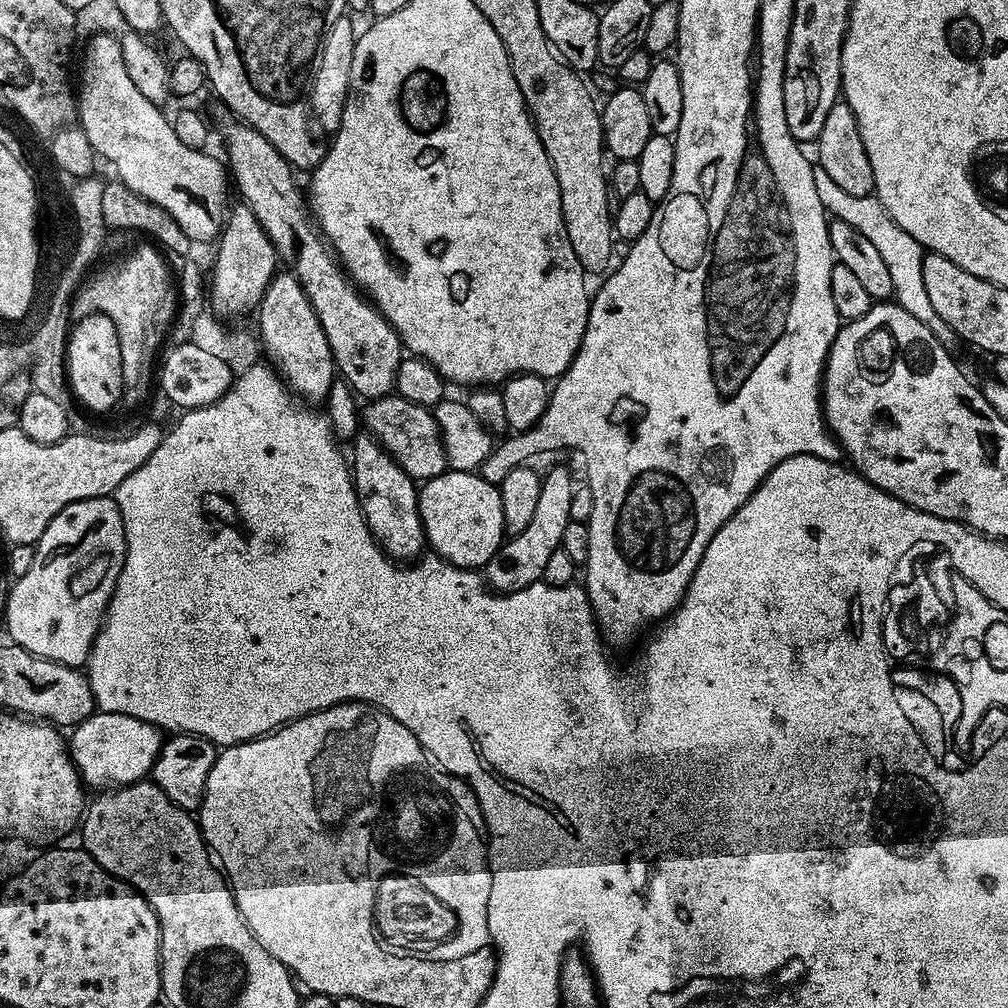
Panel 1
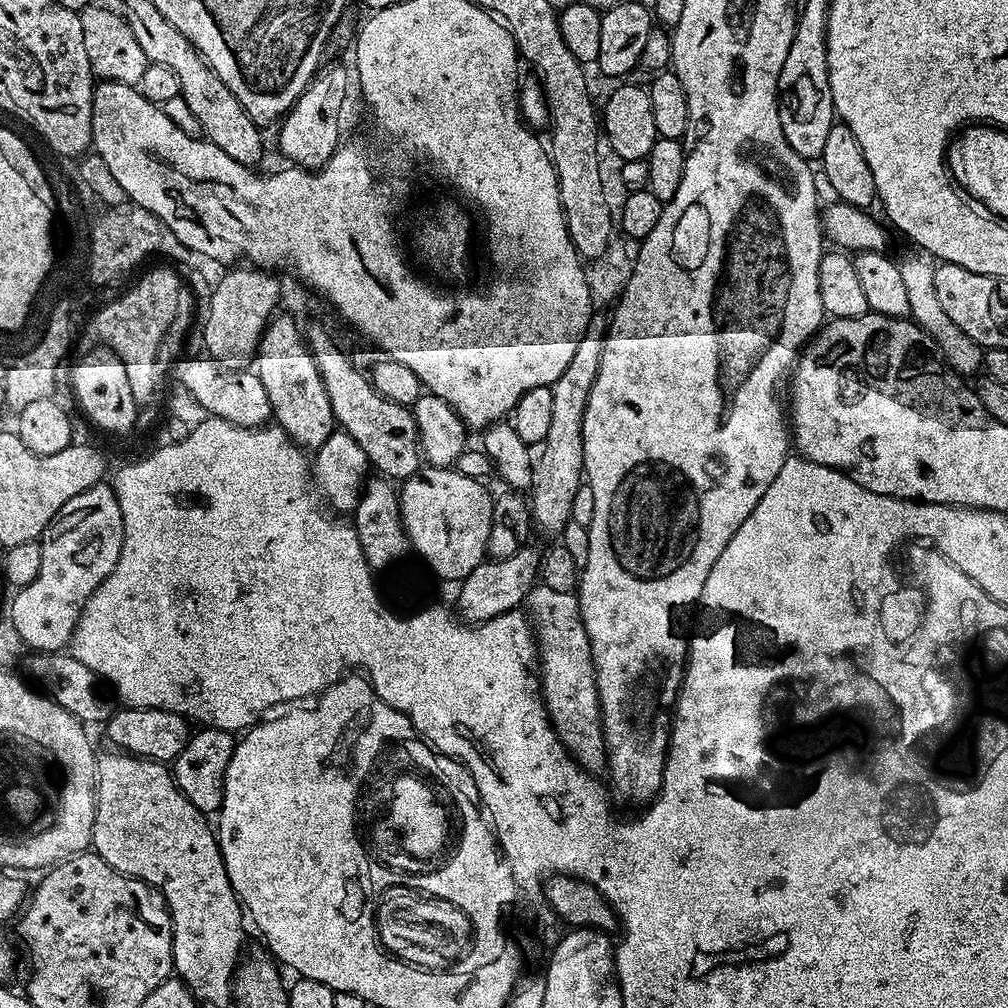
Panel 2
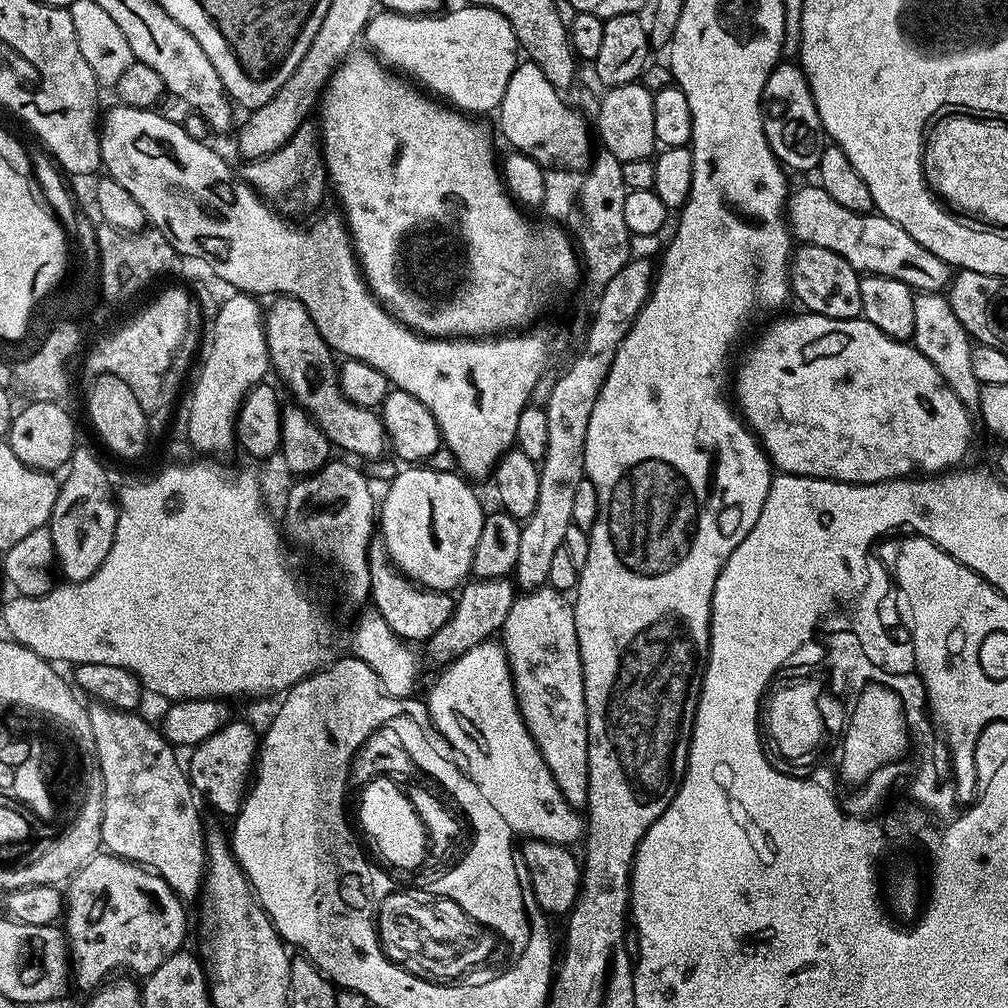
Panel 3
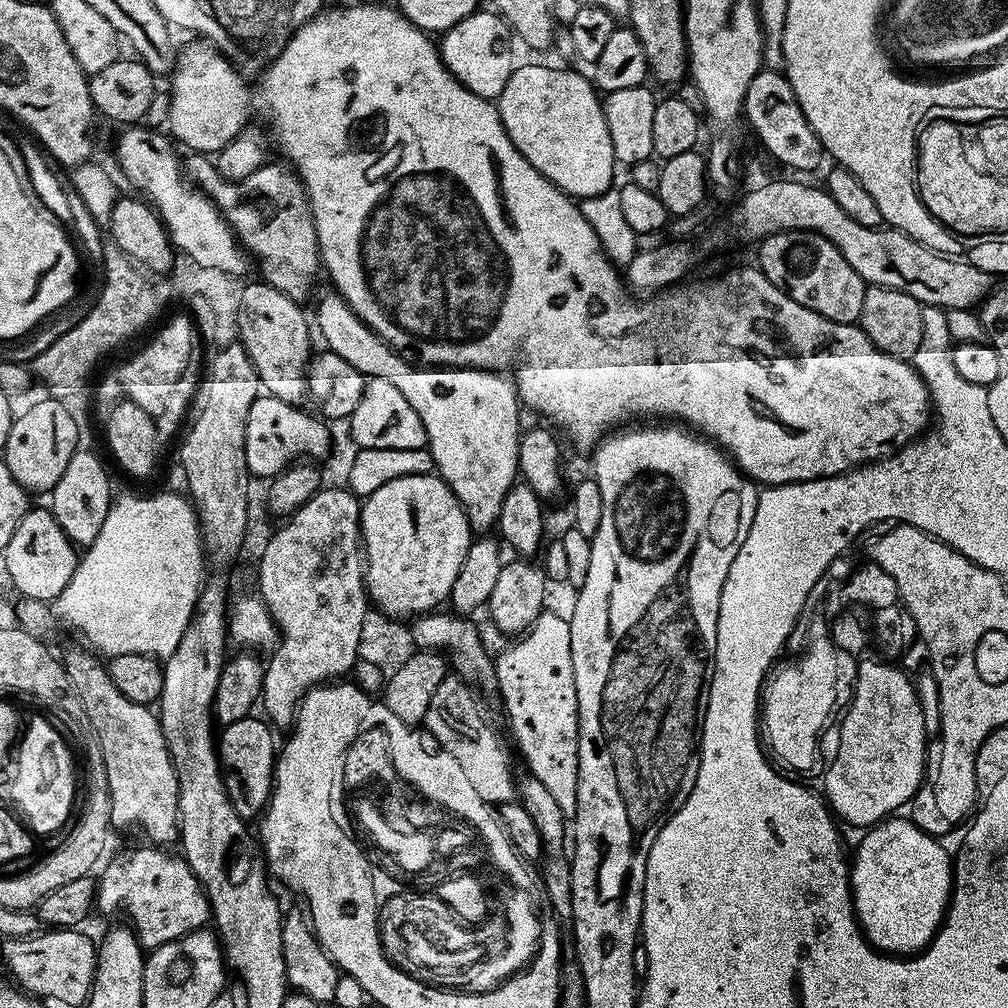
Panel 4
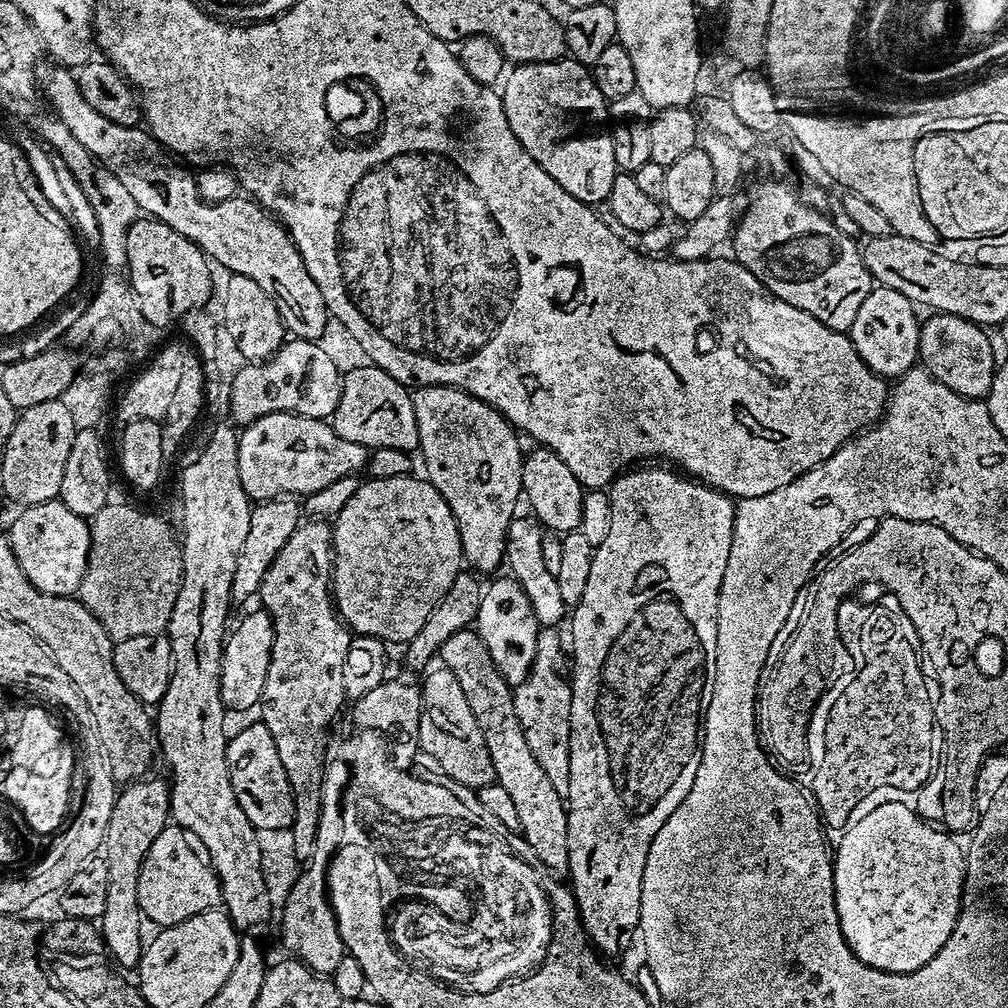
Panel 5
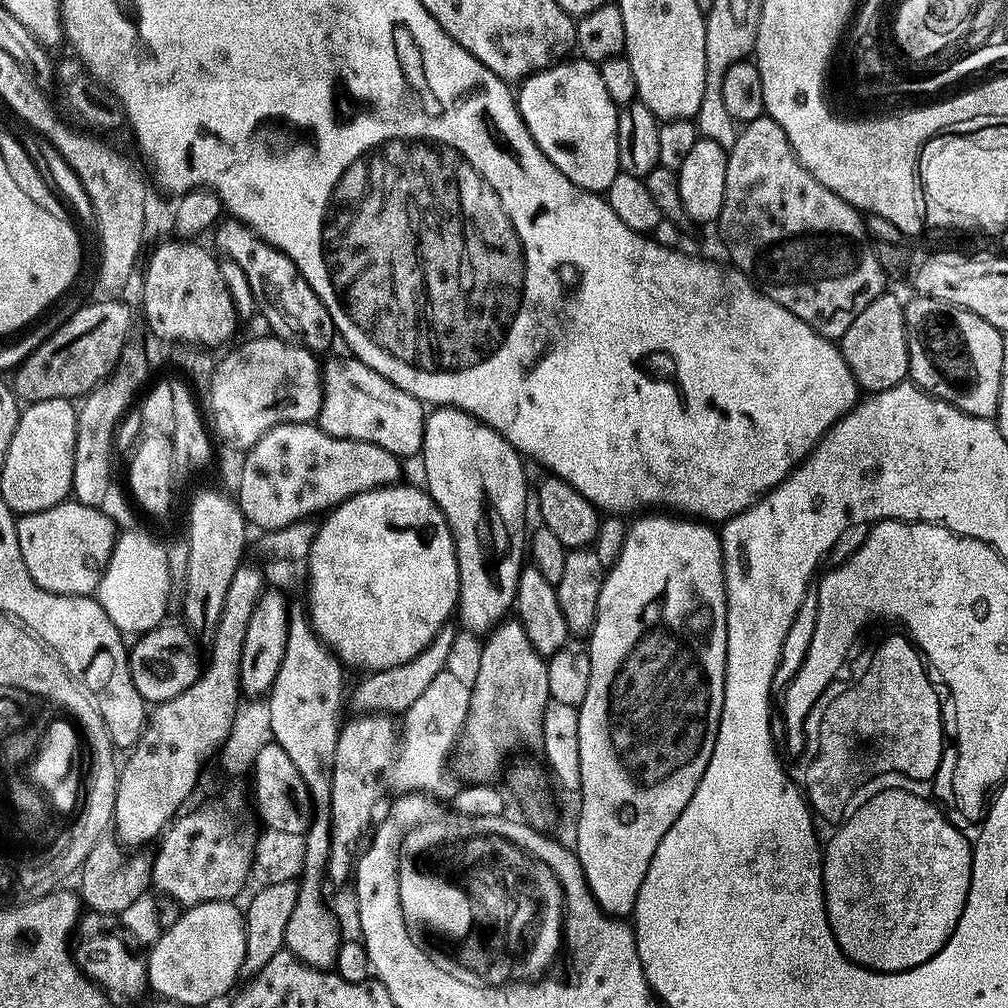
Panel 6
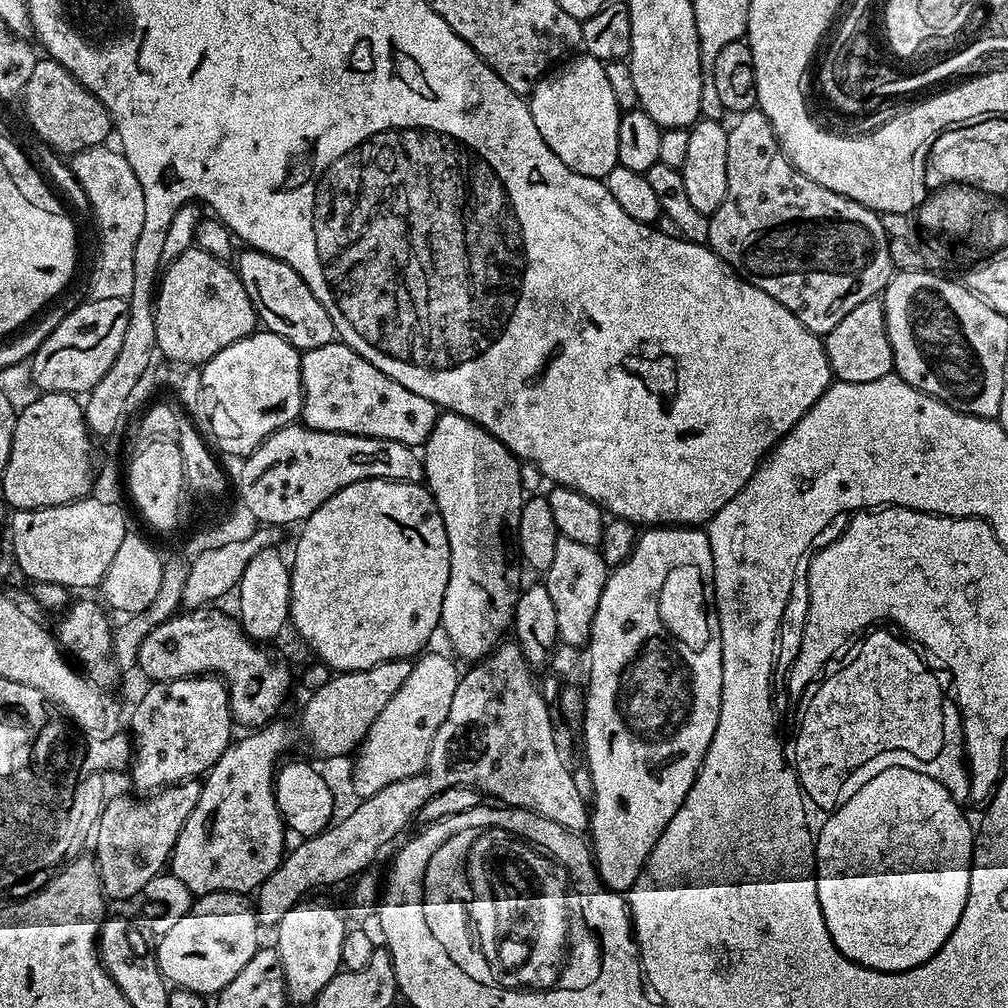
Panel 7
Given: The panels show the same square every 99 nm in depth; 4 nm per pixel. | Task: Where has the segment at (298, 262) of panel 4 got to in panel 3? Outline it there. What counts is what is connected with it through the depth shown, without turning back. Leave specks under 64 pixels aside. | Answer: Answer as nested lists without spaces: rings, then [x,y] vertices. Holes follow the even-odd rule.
[[[310,122],[303,123],[298,131],[280,149],[274,150],[273,153],[266,154],[257,160],[247,161],[243,165],[245,168],[239,169],[238,172],[239,179],[243,180],[251,188],[256,189],[267,203],[288,218],[304,216],[311,208],[318,207],[324,200],[324,191],[327,193],[330,188],[328,170],[324,167],[324,154],[319,133],[317,127],[313,123],[312,125],[310,124]]]

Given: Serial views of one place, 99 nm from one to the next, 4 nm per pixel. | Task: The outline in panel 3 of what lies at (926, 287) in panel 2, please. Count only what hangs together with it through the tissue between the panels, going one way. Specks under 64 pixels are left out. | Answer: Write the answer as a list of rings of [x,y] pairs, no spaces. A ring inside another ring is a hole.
[[[921,292],[914,295],[914,334],[911,343],[915,344],[919,352],[926,354],[930,362],[934,362],[938,374],[942,374],[942,378],[969,410],[979,409],[982,385],[978,378],[974,378],[970,363],[974,341],[962,326],[962,322],[958,322],[958,314],[954,314],[947,295],[939,292]]]

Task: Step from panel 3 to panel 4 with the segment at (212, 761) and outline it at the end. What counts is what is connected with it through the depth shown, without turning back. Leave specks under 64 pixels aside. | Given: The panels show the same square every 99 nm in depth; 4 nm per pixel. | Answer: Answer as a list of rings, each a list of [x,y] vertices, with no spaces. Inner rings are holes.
[[[251,715],[233,724],[225,724],[221,731],[224,733],[219,733],[218,736],[218,755],[224,788],[234,810],[246,822],[255,821],[268,806],[274,787],[278,755],[278,744],[272,741],[273,729],[263,719],[256,719],[255,715]]]

